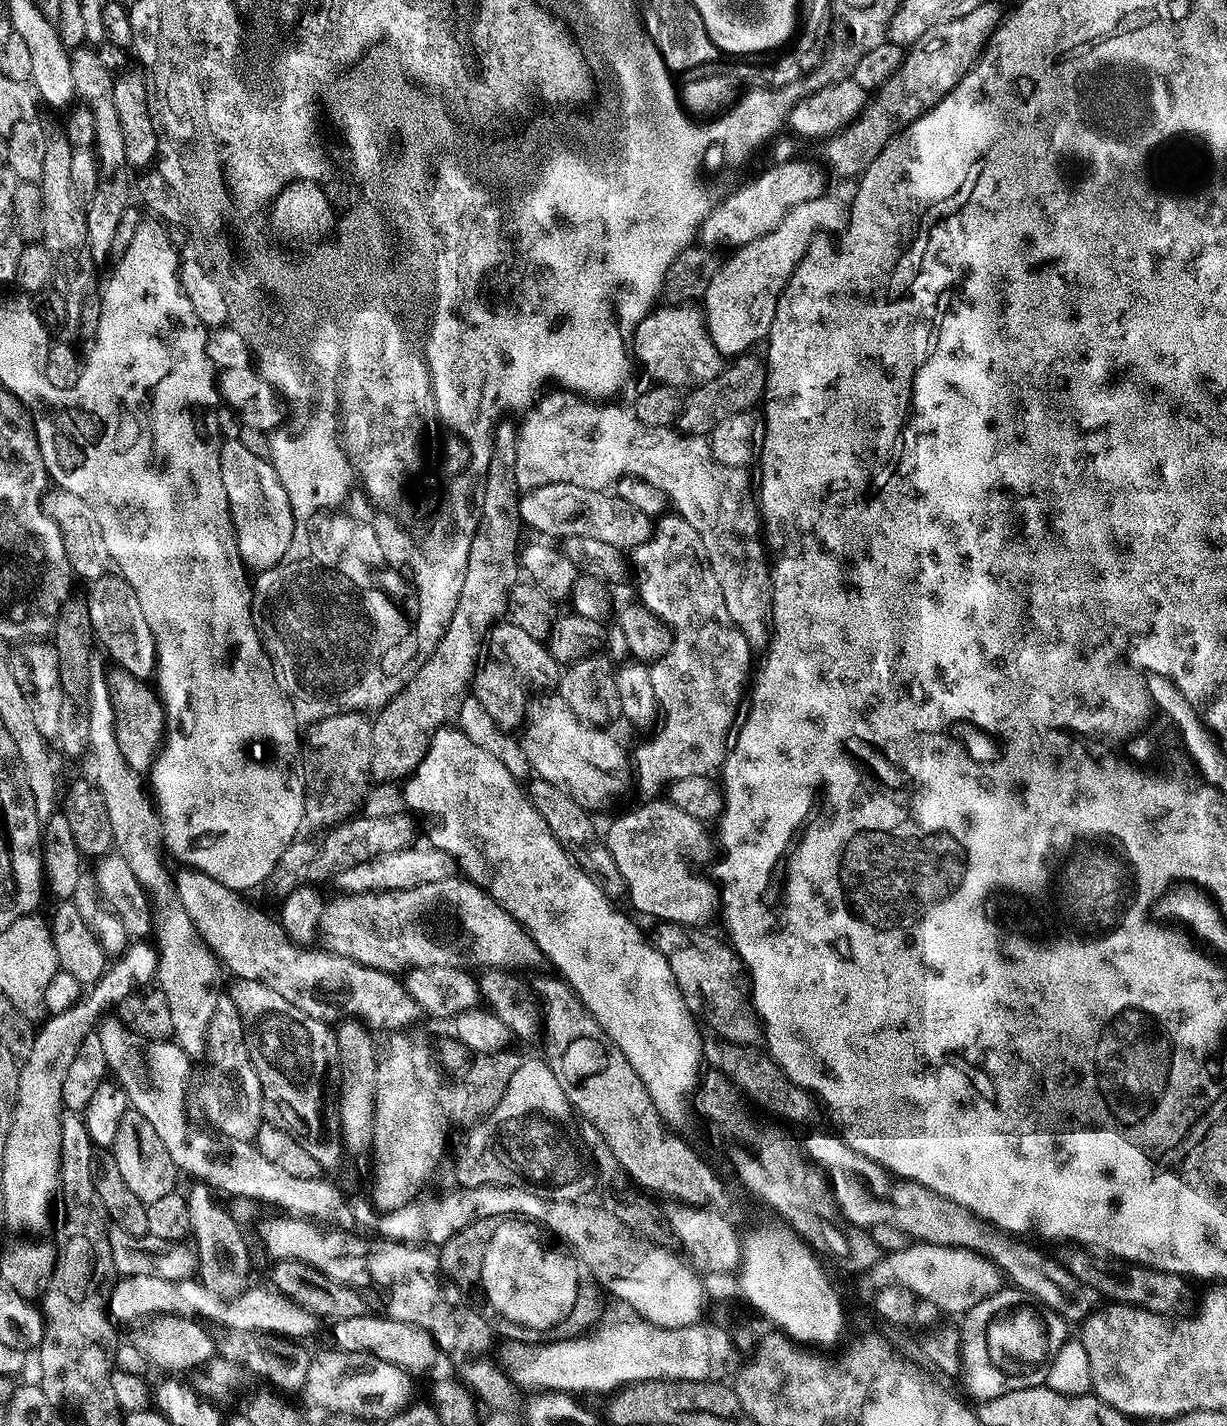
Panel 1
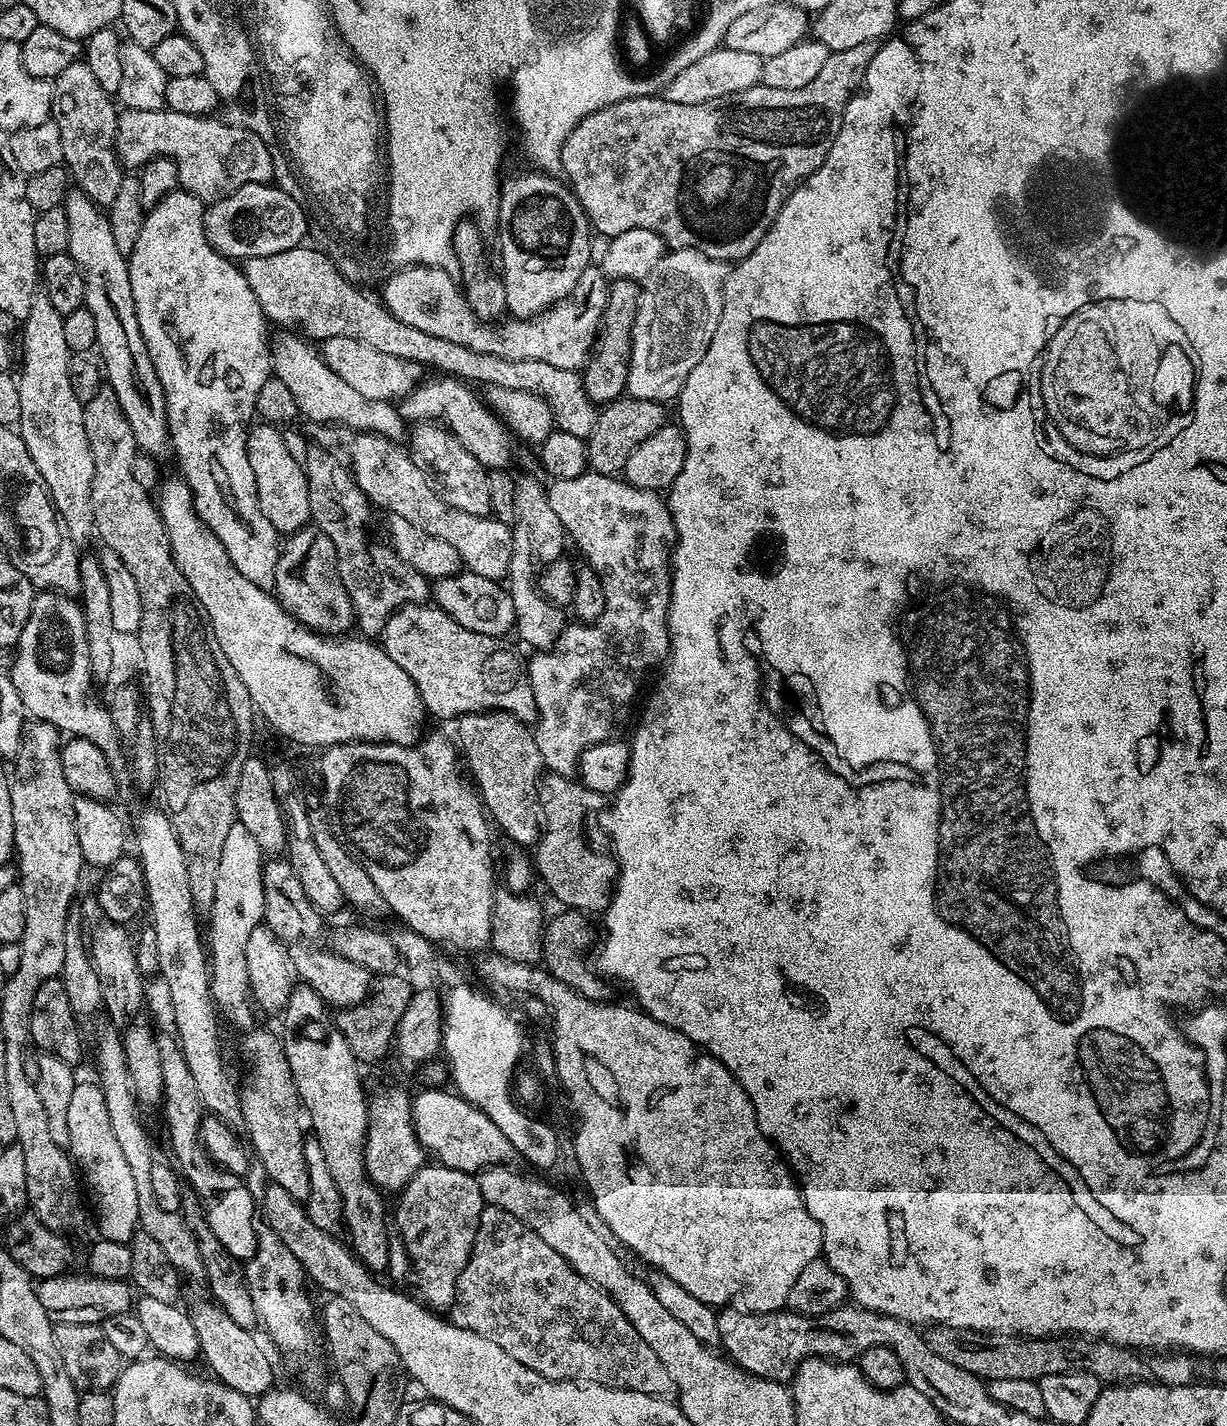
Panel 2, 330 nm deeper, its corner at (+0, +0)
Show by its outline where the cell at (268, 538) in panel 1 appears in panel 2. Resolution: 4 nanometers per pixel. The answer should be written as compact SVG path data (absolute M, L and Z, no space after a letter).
M253 423L246 433L244 456L248 459L250 470L254 470L259 508L276 532L289 536L305 527L311 519L305 465L294 462L293 456L286 450L283 431L273 423Z

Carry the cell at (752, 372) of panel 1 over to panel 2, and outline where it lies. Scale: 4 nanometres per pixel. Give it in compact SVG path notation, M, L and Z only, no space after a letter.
M627 394L619 400L605 404L599 409L599 416L594 422L593 432L586 439L587 467L603 476L616 476L623 473L628 455L639 443L650 438L666 424L665 405L658 400L639 400Z

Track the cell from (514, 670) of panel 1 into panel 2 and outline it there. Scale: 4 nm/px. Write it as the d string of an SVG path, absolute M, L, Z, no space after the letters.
M319 446L309 447L305 472L311 519L315 527L321 528L326 538L334 542L342 584L346 586L346 594L350 594L350 602L356 611L355 627L361 628L365 637L379 637L392 613L408 604L423 604L429 599L430 581L414 570L414 566L402 562L391 547L368 541L364 523L374 512L373 505L337 453Z

